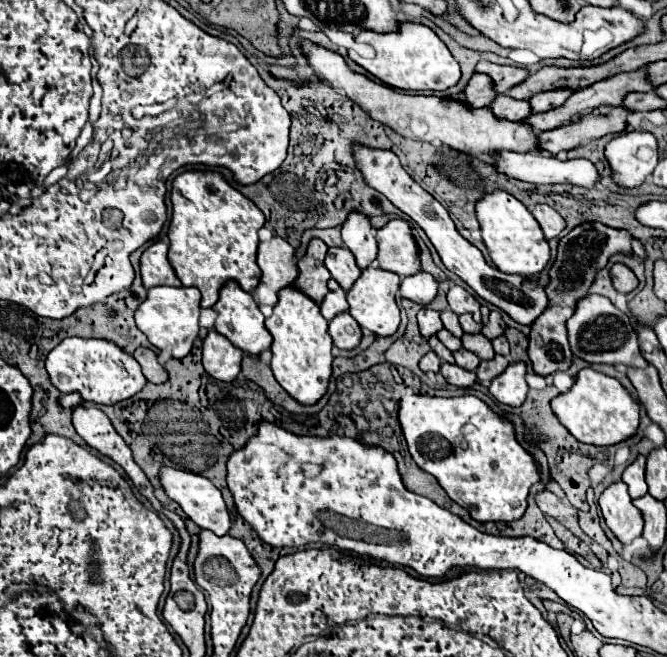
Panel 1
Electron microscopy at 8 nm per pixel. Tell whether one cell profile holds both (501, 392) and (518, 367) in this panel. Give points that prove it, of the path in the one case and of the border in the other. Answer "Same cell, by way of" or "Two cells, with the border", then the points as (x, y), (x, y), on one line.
Same cell, by way of (510, 379)

